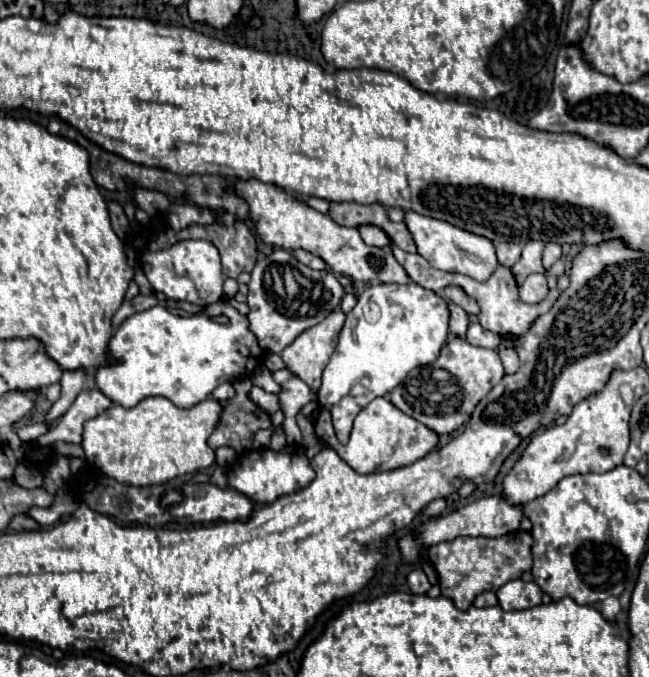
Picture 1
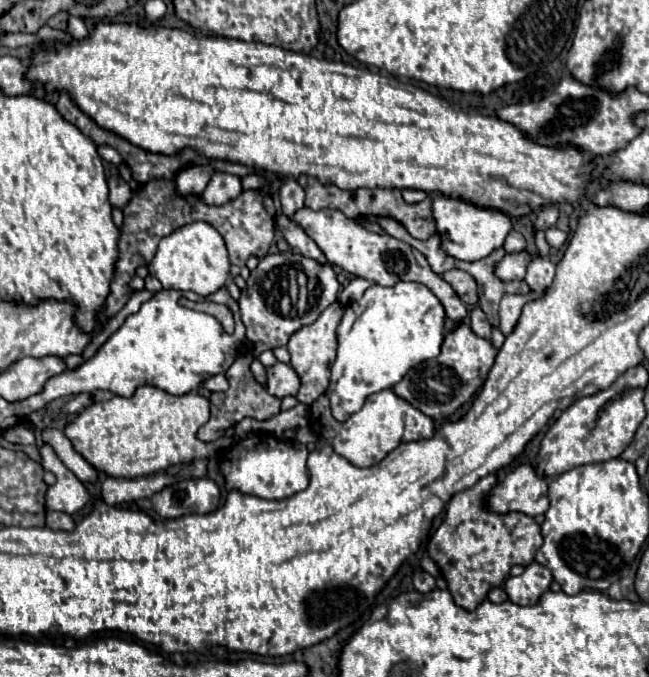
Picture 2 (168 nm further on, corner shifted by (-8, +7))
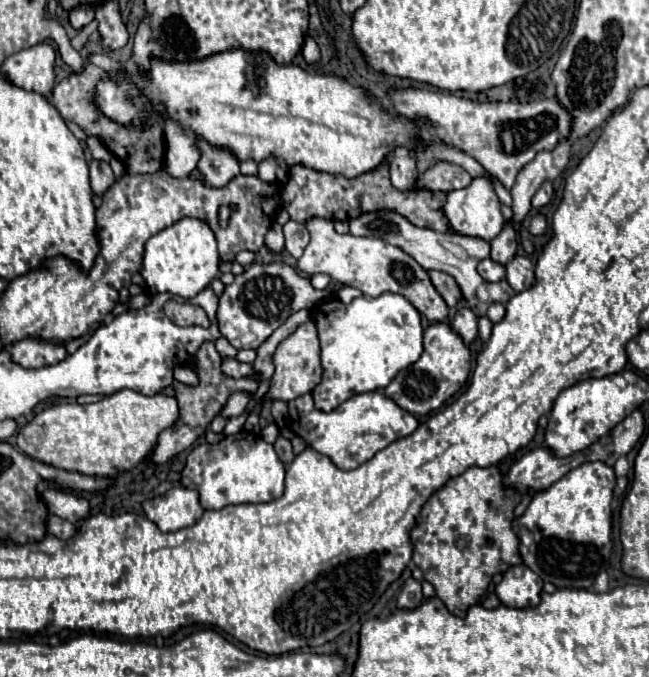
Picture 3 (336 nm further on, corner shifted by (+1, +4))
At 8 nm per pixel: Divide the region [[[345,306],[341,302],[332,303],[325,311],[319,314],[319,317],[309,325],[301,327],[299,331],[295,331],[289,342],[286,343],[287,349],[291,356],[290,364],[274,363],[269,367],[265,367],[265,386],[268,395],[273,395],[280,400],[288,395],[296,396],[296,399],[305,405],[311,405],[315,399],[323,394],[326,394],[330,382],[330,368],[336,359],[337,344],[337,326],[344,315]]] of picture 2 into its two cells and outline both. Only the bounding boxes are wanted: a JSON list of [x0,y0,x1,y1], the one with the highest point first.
[[286,302,344,405],[265,363,300,400]]

